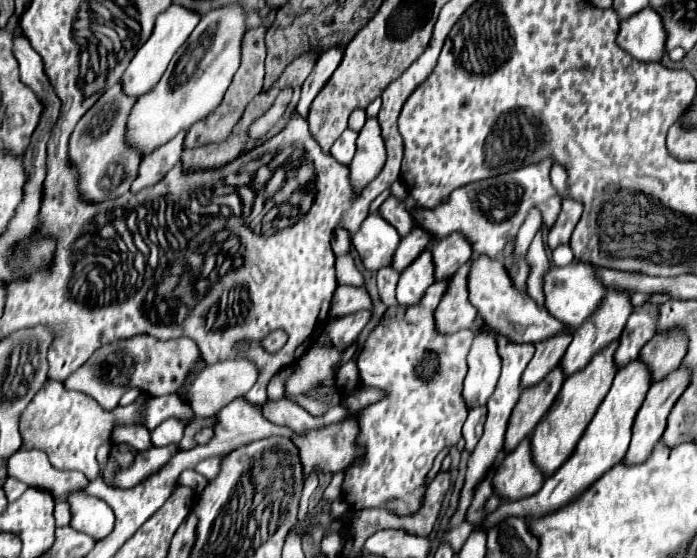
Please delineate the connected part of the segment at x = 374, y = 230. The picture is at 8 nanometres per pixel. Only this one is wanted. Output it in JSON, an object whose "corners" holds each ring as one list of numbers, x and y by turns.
{"corners":[[368,215,358,233,352,235,352,245,356,247,364,267,372,271,392,265,398,243,398,231,394,231,394,227,386,223,380,215]]}

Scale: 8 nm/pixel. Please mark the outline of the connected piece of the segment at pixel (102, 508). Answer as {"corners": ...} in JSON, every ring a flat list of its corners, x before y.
{"corners":[[82,491,68,495,68,503,72,509,72,527,100,541,108,537,114,529,114,513,112,509,100,501,98,497,88,497]]}

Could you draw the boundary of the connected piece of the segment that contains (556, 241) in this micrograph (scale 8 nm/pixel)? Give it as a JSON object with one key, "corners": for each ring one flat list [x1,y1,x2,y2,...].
{"corners":[[566,197,564,203,562,203,562,211,558,215,558,221,556,225,550,229,548,233,548,247,550,249,556,249,558,245,562,243,568,243,570,241,570,235,582,215,582,209,584,205,572,197]]}

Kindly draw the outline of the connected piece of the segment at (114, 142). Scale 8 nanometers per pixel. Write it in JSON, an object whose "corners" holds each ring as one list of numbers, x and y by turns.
{"corners":[[122,83,112,85,94,103,94,107,88,109,70,137,70,157,80,171,82,191,90,201,104,201,110,193,124,195,138,175,140,155,126,145,126,121,134,103,136,97,126,95,122,91]]}

